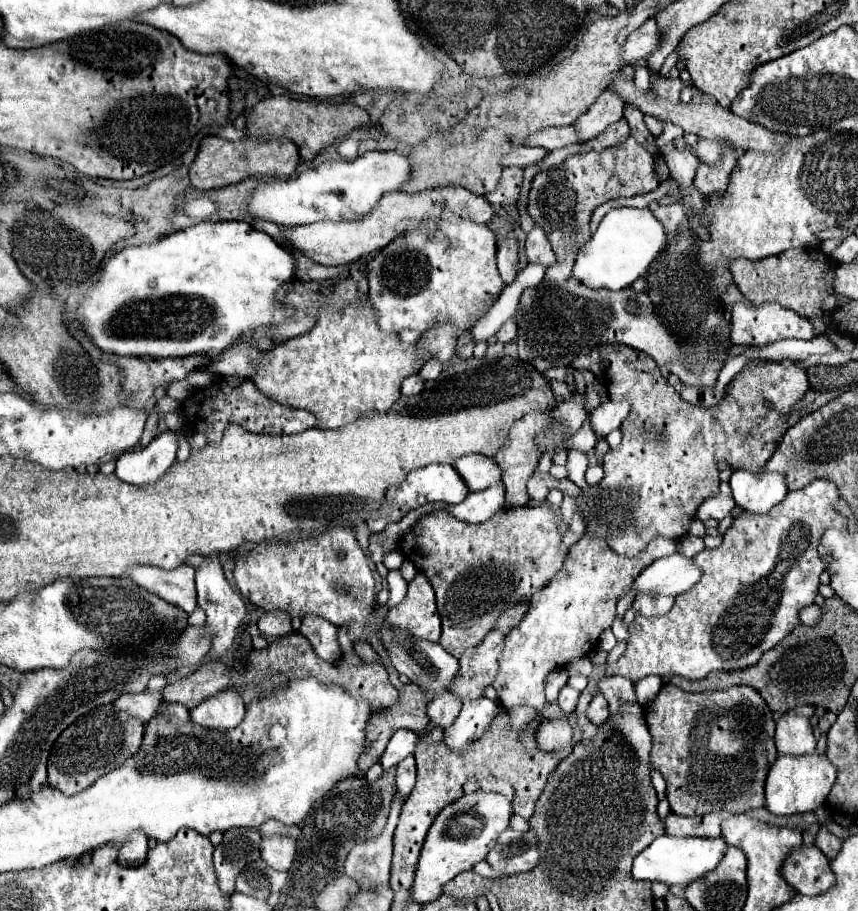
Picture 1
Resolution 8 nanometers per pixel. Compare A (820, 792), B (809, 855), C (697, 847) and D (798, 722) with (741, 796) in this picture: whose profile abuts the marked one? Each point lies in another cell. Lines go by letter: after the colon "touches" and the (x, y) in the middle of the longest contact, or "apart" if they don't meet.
A: touches (765, 781)
B: apart
C: apart
D: touches (774, 740)

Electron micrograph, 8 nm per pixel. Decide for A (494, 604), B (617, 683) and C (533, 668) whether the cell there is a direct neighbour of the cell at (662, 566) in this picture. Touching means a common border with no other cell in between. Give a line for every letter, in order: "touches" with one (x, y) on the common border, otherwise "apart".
A: apart
B: apart
C: touches (647, 567)

